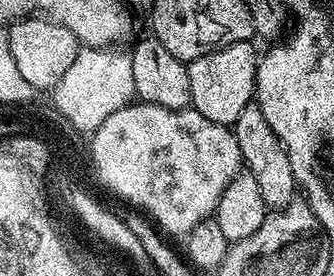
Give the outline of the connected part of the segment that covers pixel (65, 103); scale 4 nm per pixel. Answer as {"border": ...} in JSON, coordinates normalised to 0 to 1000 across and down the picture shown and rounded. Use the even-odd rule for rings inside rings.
{"border":[[[249,167],[204,264],[192,264],[156,319],[159,399],[174,402],[237,482],[278,482],[299,449],[323,438],[323,424],[335,424],[335,409],[404,370],[389,203],[341,181],[353,178]]]}

